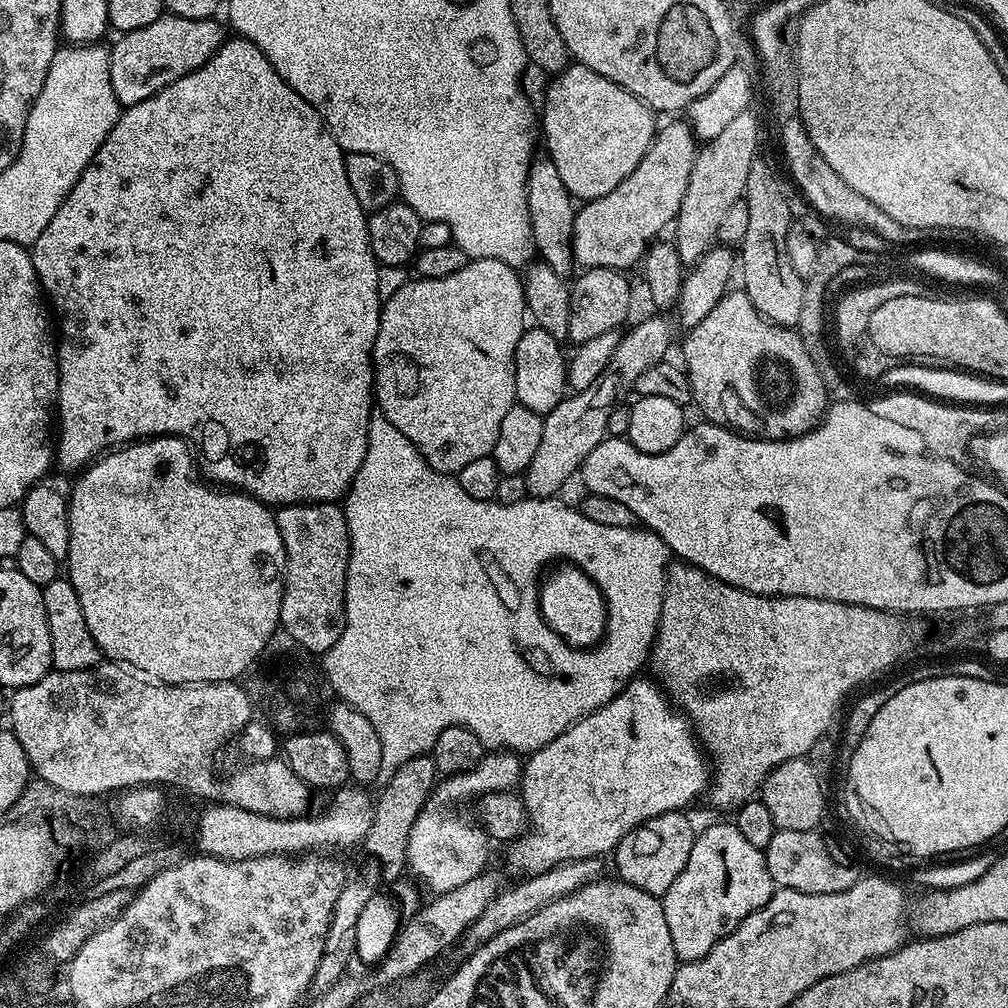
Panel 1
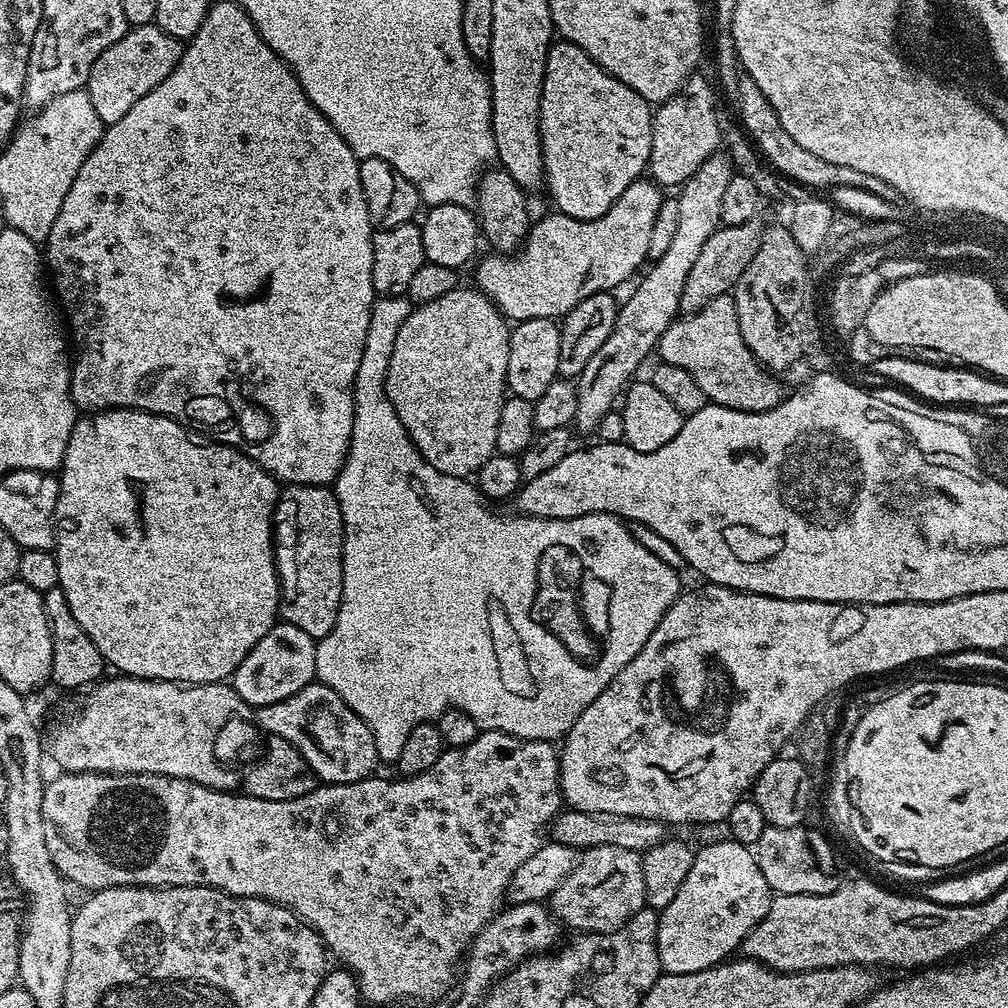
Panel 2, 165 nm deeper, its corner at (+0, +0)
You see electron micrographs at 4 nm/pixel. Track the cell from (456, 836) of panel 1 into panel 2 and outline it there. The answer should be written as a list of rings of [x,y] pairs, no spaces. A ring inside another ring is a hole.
[[[481,731],[479,736],[461,748],[448,748],[426,770],[417,776],[407,778],[395,778],[396,780],[383,780],[380,774],[373,774],[366,780],[350,782],[349,784],[326,784],[321,783],[310,794],[302,794],[302,798],[290,798],[289,800],[267,800],[266,798],[254,798],[247,794],[237,794],[232,790],[221,790],[219,788],[207,788],[198,782],[190,782],[182,778],[170,778],[169,776],[159,776],[158,774],[126,774],[125,776],[111,776],[108,772],[64,772],[57,780],[49,779],[44,785],[44,797],[42,798],[42,826],[46,826],[46,846],[50,846],[50,858],[54,866],[59,870],[69,885],[77,884],[80,888],[88,888],[89,893],[101,892],[104,888],[117,888],[118,886],[138,886],[139,888],[173,888],[174,886],[206,886],[207,888],[217,888],[223,892],[230,893],[231,896],[245,896],[246,898],[262,898],[275,904],[281,904],[284,908],[289,908],[295,912],[301,920],[305,920],[320,939],[324,942],[324,947],[329,953],[337,956],[339,963],[356,976],[356,981],[360,984],[360,995],[365,1001],[372,1004],[396,1004],[399,1000],[421,1000],[422,1003],[431,1005],[433,1002],[444,999],[444,995],[453,987],[457,979],[456,963],[461,963],[462,957],[472,946],[472,940],[481,930],[492,921],[506,900],[506,893],[510,882],[514,878],[514,870],[526,862],[532,854],[537,852],[540,845],[545,843],[544,827],[551,825],[559,817],[562,811],[562,793],[560,790],[560,752],[557,745],[550,740],[527,740],[511,736],[505,732]]]

